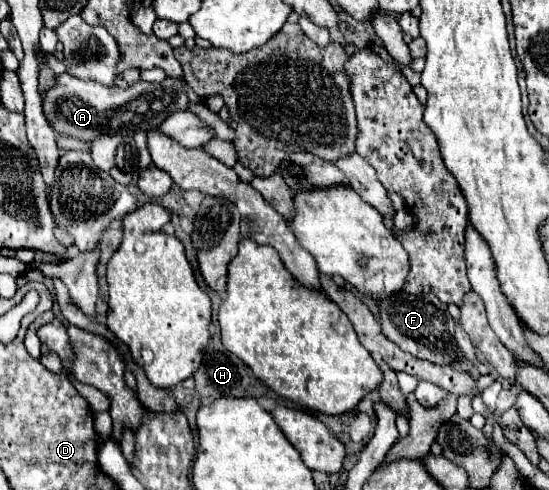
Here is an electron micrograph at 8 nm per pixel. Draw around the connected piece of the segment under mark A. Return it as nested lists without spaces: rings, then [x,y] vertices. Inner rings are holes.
[[[61,74],[43,96],[43,110],[51,128],[61,136],[77,138],[83,142],[93,142],[95,138],[99,138],[99,134],[133,136],[137,130],[153,130],[173,112],[187,110],[187,104],[189,98],[183,90],[181,80],[177,78],[165,78],[159,84],[137,82],[123,90],[119,86],[107,88],[99,82]]]

